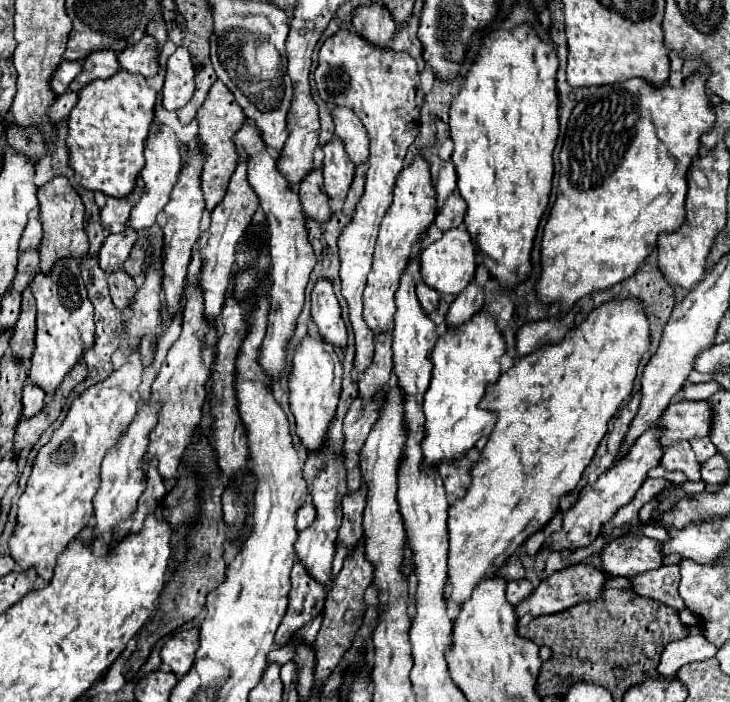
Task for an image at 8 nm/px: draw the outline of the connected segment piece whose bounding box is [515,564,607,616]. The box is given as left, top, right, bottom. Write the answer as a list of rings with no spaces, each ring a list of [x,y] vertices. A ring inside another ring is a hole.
[[[571,564],[563,570],[553,572],[549,578],[541,580],[541,584],[535,588],[535,594],[529,596],[529,600],[521,602],[519,606],[515,606],[517,616],[523,616],[525,612],[531,612],[535,616],[543,616],[543,614],[553,614],[553,612],[561,612],[573,604],[581,604],[581,602],[591,602],[597,600],[603,590],[605,590],[605,582],[607,582],[607,574],[601,568],[595,568],[591,564]]]

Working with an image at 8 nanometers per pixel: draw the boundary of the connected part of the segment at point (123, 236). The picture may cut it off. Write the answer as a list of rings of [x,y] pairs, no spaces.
[[[125,228],[121,232],[109,234],[107,240],[103,242],[101,250],[99,250],[101,268],[107,270],[107,272],[123,268],[123,262],[129,256],[129,252],[131,252],[133,244],[137,242],[137,238],[139,238],[137,230],[131,230],[131,228]]]

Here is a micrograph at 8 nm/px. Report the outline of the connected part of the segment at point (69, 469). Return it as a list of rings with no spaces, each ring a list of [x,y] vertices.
[[[129,354],[127,362],[113,370],[109,378],[73,400],[61,428],[53,434],[49,444],[39,450],[27,488],[19,498],[17,528],[9,540],[17,568],[35,568],[39,576],[49,580],[59,554],[89,524],[93,516],[91,500],[101,484],[101,462],[109,448],[119,444],[129,422],[133,422],[137,414],[137,386],[141,384],[143,368],[141,354]]]

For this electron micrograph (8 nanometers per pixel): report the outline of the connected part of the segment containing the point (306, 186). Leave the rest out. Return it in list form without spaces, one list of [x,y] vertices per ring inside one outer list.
[[[313,170],[299,186],[299,198],[303,212],[307,218],[325,222],[331,218],[331,206],[329,206],[329,196],[323,190],[323,174],[321,170]]]

